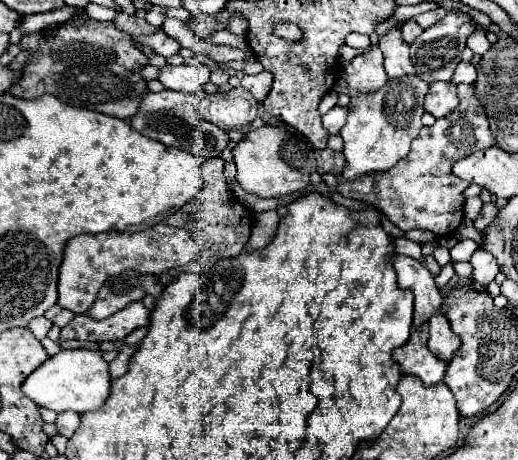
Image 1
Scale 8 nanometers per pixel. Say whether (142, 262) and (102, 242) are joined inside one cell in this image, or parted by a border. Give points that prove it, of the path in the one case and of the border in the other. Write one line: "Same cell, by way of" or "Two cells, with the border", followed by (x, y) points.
Same cell, by way of (124, 243)

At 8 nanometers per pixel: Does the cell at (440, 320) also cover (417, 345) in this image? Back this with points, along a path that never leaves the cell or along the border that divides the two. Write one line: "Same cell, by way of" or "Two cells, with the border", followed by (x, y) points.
Two cells, with the border (428, 323), (429, 336), (427, 347), (431, 353), (434, 353), (441, 361), (445, 361), (447, 365)

